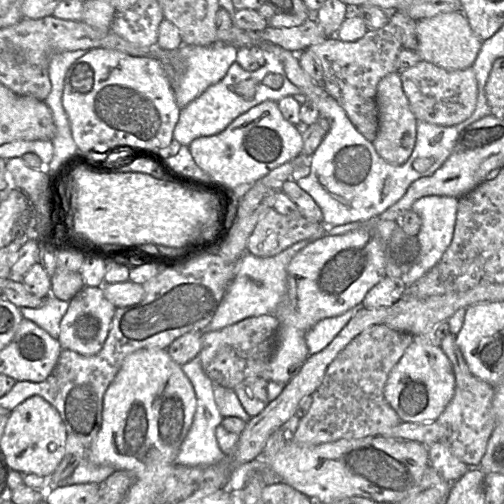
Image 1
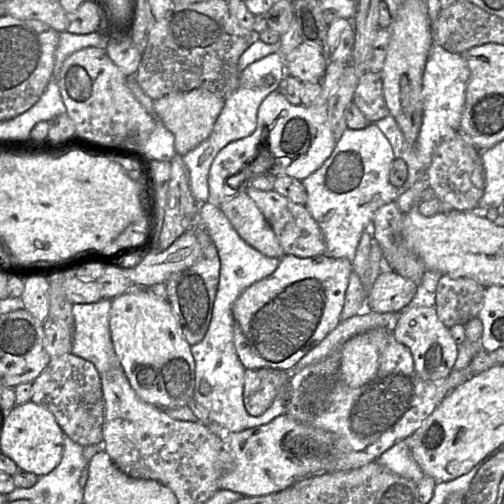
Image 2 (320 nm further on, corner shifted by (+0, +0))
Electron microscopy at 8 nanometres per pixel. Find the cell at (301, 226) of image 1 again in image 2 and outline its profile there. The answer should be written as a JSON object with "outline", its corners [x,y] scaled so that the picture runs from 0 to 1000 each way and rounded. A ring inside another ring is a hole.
{"outline":[[[494,367],[486,379],[508,403],[538,448],[563,498],[563,506],[609,512],[645,504],[647,488],[639,458],[603,407],[575,399],[544,375],[538,379],[518,379]]]}

